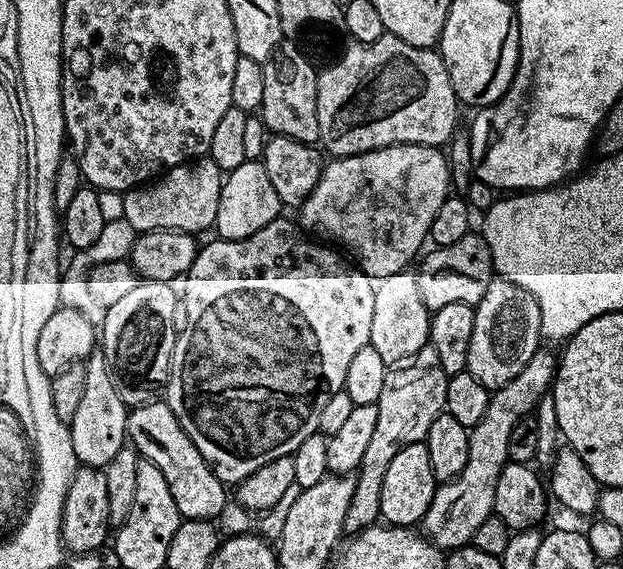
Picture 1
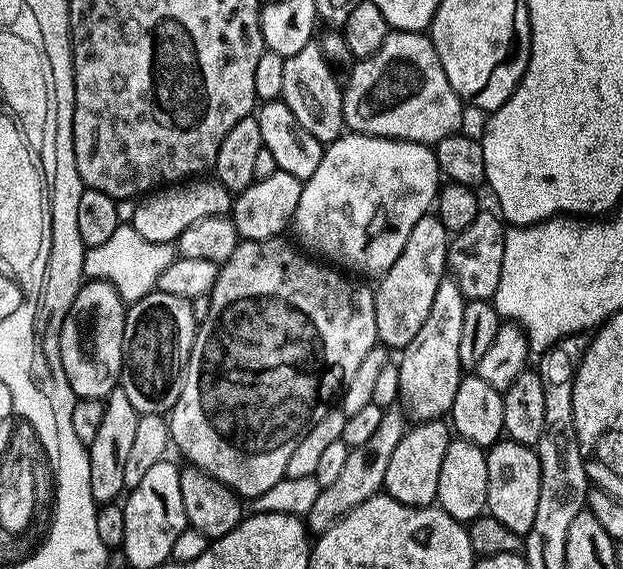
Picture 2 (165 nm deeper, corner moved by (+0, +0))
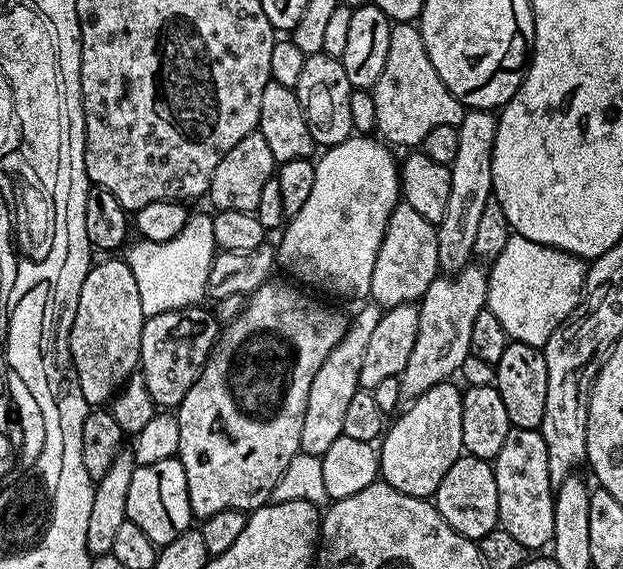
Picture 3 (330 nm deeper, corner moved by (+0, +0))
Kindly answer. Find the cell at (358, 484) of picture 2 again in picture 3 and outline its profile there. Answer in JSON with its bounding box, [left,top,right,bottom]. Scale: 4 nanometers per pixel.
[400,262,488,398]

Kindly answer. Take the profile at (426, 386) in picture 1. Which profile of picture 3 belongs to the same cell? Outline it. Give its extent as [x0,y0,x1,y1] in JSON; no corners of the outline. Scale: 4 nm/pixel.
[436,108,497,273]

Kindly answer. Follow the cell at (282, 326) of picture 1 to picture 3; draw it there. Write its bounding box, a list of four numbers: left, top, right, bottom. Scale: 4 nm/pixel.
[175,279,348,518]

